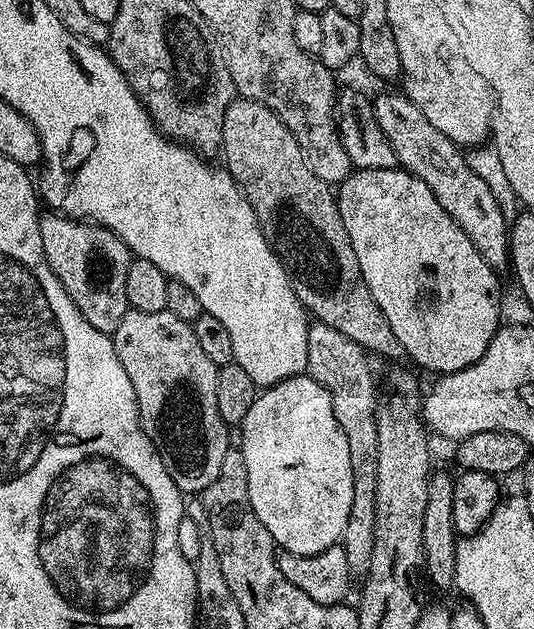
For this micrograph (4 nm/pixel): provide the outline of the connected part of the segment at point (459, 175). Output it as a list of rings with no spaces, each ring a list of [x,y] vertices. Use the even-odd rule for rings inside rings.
[[[406,93],[374,94],[373,104],[377,123],[385,139],[389,139],[399,165],[433,191],[437,203],[441,203],[457,227],[469,235],[473,247],[477,247],[481,259],[485,259],[491,269],[506,270],[509,265],[509,221],[503,217],[489,184],[470,167],[464,150],[441,135],[441,131],[421,115],[421,107],[411,102]]]

